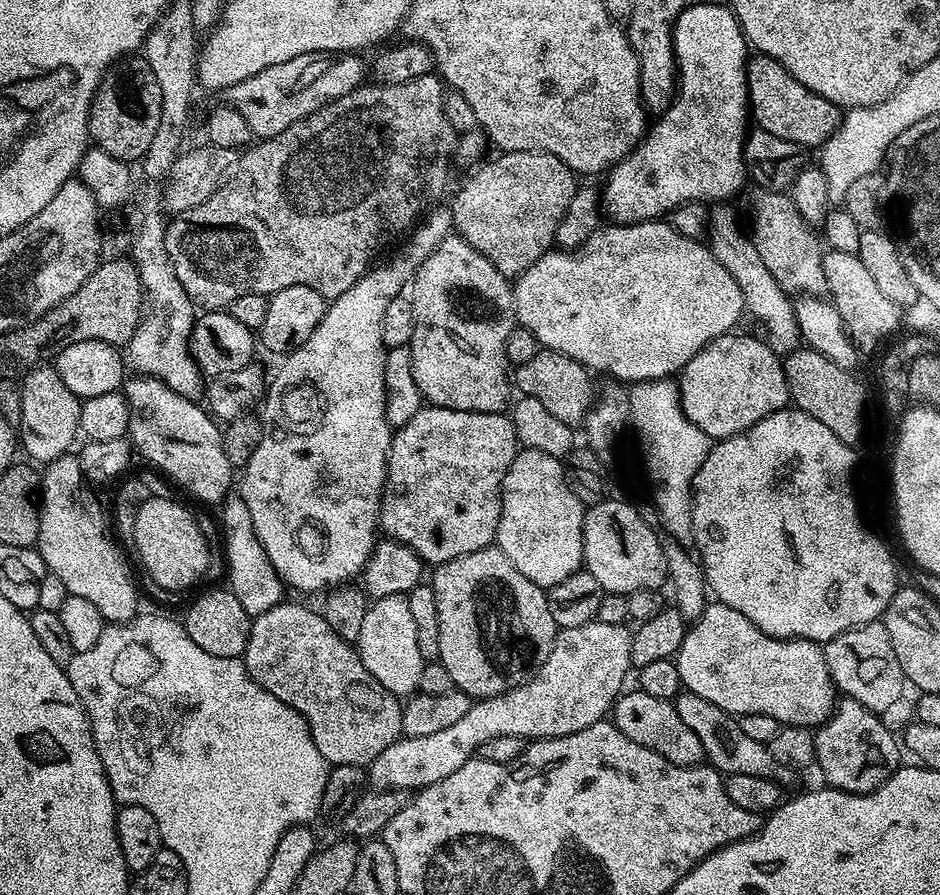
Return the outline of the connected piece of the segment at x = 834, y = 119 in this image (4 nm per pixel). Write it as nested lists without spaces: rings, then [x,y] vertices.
[[[763,54],[753,55],[748,62],[748,103],[755,127],[774,134],[774,138],[794,142],[801,149],[819,149],[835,135],[842,119],[837,105],[802,86],[777,60]]]

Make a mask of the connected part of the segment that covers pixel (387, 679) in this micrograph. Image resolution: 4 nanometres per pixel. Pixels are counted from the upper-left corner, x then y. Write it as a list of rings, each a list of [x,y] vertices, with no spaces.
[[[407,595],[387,596],[381,600],[372,600],[367,605],[365,621],[362,622],[362,630],[358,641],[358,651],[364,665],[374,674],[374,678],[382,687],[397,698],[408,698],[419,689],[422,670],[426,663],[424,655],[420,653],[418,646],[418,630],[414,626],[414,614],[408,605]]]

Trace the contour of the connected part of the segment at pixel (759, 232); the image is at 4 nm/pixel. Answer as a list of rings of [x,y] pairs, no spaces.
[[[760,190],[757,191],[757,196],[752,200],[752,228],[750,224],[750,235],[754,246],[758,250],[758,255],[762,257],[762,262],[766,262],[766,270],[770,270],[770,274],[774,274],[774,278],[784,288],[785,292],[789,294],[803,294],[805,296],[817,296],[823,297],[827,293],[828,287],[826,286],[826,274],[824,273],[824,252],[822,251],[822,244],[819,239],[818,241],[812,237],[813,229],[805,223],[802,218],[802,214],[798,214],[798,210],[794,206],[791,195],[785,194],[780,190]]]

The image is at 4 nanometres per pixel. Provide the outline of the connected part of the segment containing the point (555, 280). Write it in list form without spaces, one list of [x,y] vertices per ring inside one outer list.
[[[663,219],[644,220],[641,224],[616,224],[612,228],[601,227],[579,248],[571,250],[549,250],[545,252],[534,266],[530,266],[522,275],[514,280],[514,299],[516,301],[516,318],[523,327],[529,328],[538,338],[538,342],[549,352],[561,352],[572,357],[579,364],[589,370],[597,368],[600,372],[609,372],[617,376],[617,381],[632,380],[643,382],[645,380],[662,380],[677,375],[712,340],[731,333],[732,328],[740,320],[740,315],[745,315],[744,295],[742,290],[730,278],[730,274],[716,261],[712,249],[695,239],[688,239],[678,233],[671,223]]]

